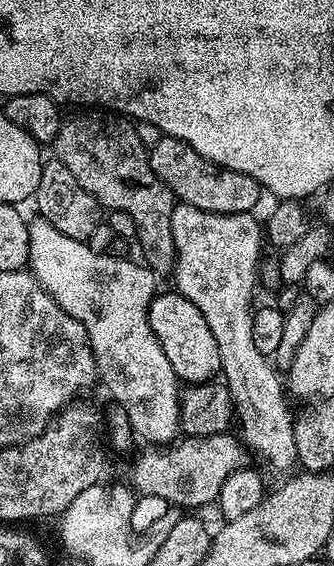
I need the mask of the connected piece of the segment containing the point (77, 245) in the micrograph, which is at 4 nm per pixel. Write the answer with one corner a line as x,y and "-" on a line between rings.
35,216
30,221
28,231
30,240
29,272
33,273
60,307
72,315
84,327
88,335
90,350
94,352
94,367
97,376
106,384
106,389
115,397
117,404
128,415
128,423
132,427
135,438
150,447
165,447
179,436
182,424
180,423
180,382
176,371
172,371
172,363
164,355
164,347
152,335
152,327
148,323
148,311
156,292
156,275
146,268
145,264
137,260
125,261
122,257
109,257
106,253
97,253
93,244
68,239
52,223
44,218

